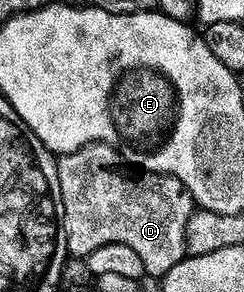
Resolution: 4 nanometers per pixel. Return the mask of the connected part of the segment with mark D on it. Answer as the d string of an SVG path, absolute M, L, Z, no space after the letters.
M93 142L90 146L60 155L57 158L57 171L70 255L87 256L95 252L95 248L103 248L103 244L127 244L127 248L132 248L139 260L143 260L143 268L149 276L166 274L175 268L175 264L179 264L181 258L186 257L185 237L195 203L191 192L187 192L185 185L174 174L134 172L123 165L123 159L114 146L102 142Z

